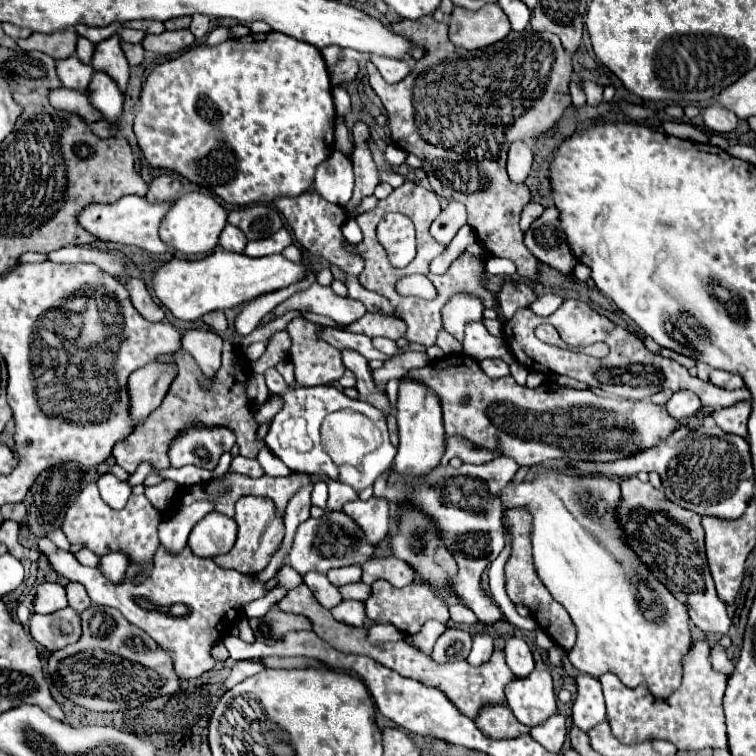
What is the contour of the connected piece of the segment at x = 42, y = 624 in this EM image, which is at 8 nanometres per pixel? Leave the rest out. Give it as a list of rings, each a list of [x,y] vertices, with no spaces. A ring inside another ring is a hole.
[[[70,606],[48,616],[32,614],[28,628],[38,644],[48,652],[56,652],[80,638],[80,616],[76,610],[70,610]]]

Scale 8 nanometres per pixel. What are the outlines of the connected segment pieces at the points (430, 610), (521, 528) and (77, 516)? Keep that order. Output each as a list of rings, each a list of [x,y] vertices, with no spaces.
[[[378,580],[372,584],[372,594],[368,600],[364,600],[366,616],[376,624],[392,624],[404,634],[416,634],[426,620],[438,620],[442,624],[448,622],[448,606],[444,598],[432,588],[428,582],[412,582],[404,588],[394,588],[386,580]]]
[[[512,510],[510,514],[502,516],[502,522],[508,526],[510,538],[512,538],[512,552],[506,560],[504,566],[504,584],[506,584],[506,594],[508,598],[518,604],[526,604],[532,612],[532,618],[540,624],[542,630],[546,630],[550,634],[550,638],[560,646],[570,650],[576,642],[576,630],[574,630],[574,622],[570,618],[570,614],[566,612],[566,608],[562,608],[562,604],[558,604],[550,592],[546,590],[546,586],[542,584],[542,580],[538,578],[534,564],[532,564],[532,546],[530,546],[530,516],[528,512],[520,512],[520,510]]]
[[[88,484],[80,492],[78,500],[66,510],[66,516],[62,522],[62,532],[66,534],[70,544],[82,544],[98,556],[104,556],[108,552],[124,552],[130,556],[132,562],[150,566],[152,556],[154,556],[156,548],[160,546],[160,540],[158,540],[160,518],[162,518],[162,514],[150,504],[150,500],[144,494],[142,496],[132,494],[128,504],[122,510],[112,510],[100,498],[96,484]]]

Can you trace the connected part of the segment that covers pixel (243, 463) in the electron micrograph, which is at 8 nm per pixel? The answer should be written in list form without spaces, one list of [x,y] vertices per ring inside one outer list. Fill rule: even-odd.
[[[240,455],[232,460],[228,472],[236,472],[254,478],[264,475],[264,472],[256,459],[248,459]]]

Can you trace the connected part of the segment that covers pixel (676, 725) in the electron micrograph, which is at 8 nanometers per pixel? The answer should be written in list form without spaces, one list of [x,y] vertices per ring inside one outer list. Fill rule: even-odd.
[[[706,636],[690,644],[688,652],[684,654],[682,668],[684,668],[682,684],[666,700],[654,698],[646,684],[638,688],[626,688],[614,674],[604,674],[600,678],[606,700],[606,722],[610,724],[612,734],[620,742],[636,744],[648,738],[660,738],[660,740],[670,740],[678,750],[688,750],[688,752],[690,750],[698,752],[704,748],[728,750],[724,710],[722,710],[722,698],[728,674],[716,672],[712,668],[710,644]]]

